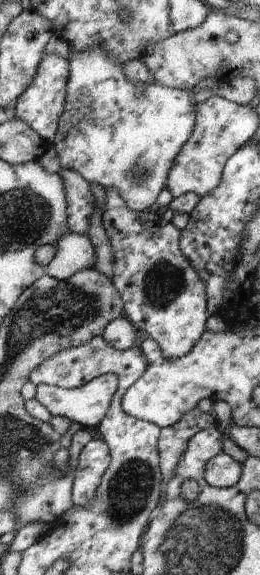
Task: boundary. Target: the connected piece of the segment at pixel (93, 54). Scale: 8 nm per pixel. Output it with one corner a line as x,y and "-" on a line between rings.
93,46
89,50
75,50
75,48
70,49
70,54
68,54
68,64
69,64
69,80
67,81
67,94
65,94
65,108
63,108
63,114
59,118
58,131
55,133
53,139
53,146
55,147
55,154
59,158
59,164
62,168
69,168
75,170
77,174
83,176
89,184
99,184
99,186
104,188
115,188
119,192
121,198
124,200
125,204
133,212
143,212
143,210
149,210
155,202
157,202
157,196
161,190
165,188
165,182
167,182
167,174
175,162
175,156
181,152
183,145
191,138
193,128
195,128
195,93
199,90
205,90
205,88
214,88
219,82
216,78
203,78
193,90
177,90
176,88
167,88
167,86
161,86
157,82
151,82
151,84
146,84
145,82
132,82
125,76
123,72
123,65
113,62
109,58
109,54
105,50
101,50
99,46

